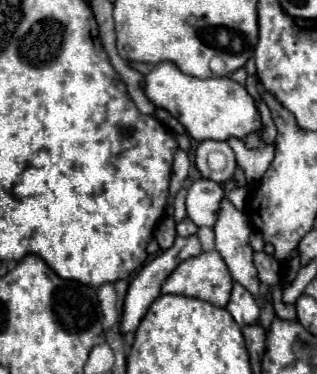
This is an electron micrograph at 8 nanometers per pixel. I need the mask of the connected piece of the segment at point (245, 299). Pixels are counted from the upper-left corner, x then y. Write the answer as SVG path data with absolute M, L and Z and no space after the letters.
M234 283L234 289L232 289L232 297L230 297L230 303L226 307L234 321L244 327L248 323L258 323L258 315L260 315L260 307L256 303L256 299L238 283Z

